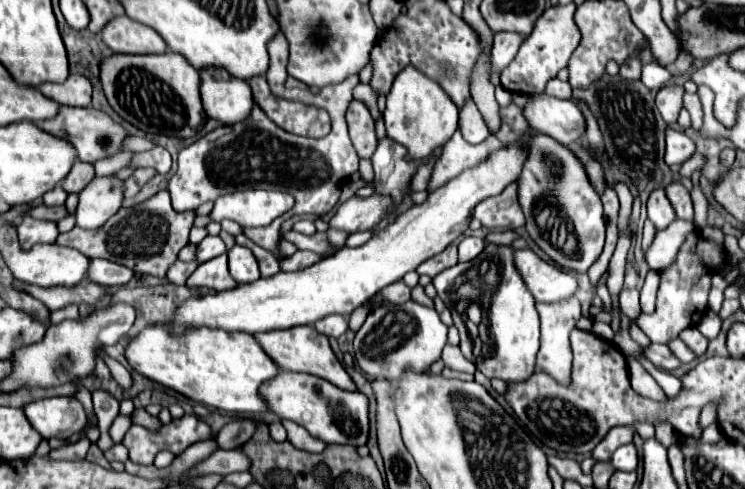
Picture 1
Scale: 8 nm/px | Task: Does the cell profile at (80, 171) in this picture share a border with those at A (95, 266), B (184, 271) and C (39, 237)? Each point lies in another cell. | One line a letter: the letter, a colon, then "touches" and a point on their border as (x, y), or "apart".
A: apart
B: apart
C: apart

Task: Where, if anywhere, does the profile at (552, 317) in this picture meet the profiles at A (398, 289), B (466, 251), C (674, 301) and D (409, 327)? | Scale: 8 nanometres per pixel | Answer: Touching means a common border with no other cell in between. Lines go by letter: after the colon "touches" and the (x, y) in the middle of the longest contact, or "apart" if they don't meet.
A: apart
B: apart
C: apart
D: apart

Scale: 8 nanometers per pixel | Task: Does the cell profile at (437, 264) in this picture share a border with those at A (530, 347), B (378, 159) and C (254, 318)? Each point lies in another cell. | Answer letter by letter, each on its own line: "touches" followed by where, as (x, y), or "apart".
A: touches (444, 269)
B: apart
C: touches (433, 255)

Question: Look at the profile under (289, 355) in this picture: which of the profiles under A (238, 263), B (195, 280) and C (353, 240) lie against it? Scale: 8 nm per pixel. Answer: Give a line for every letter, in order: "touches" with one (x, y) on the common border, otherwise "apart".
A: apart
B: apart
C: apart

